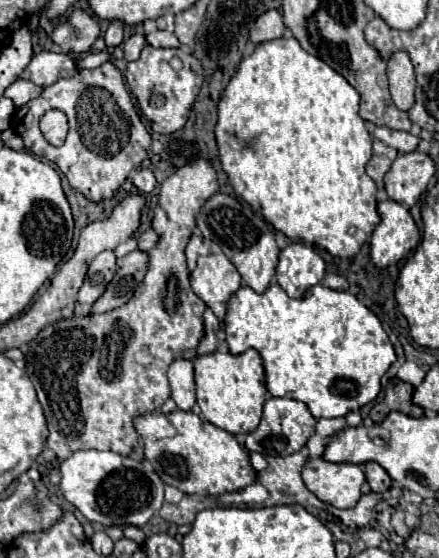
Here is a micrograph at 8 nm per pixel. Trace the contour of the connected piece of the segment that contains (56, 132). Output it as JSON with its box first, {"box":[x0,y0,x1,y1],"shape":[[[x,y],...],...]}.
{"box":[40,109,68,145],"shape":[[[52,109],[40,119],[40,131],[46,137],[46,141],[52,145],[62,145],[66,139],[66,133],[68,133],[68,121],[58,115],[62,115],[62,113]]]}

